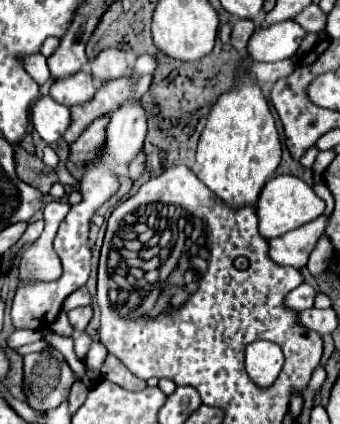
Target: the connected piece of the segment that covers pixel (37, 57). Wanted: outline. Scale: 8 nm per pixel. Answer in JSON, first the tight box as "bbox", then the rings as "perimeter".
{"bbox":[23,53,49,85],"perimeter":[[[35,53],[35,55],[27,55],[23,59],[23,69],[27,73],[31,73],[31,77],[43,85],[47,79],[49,79],[49,67],[47,67],[47,59],[41,55],[41,53]]]}

